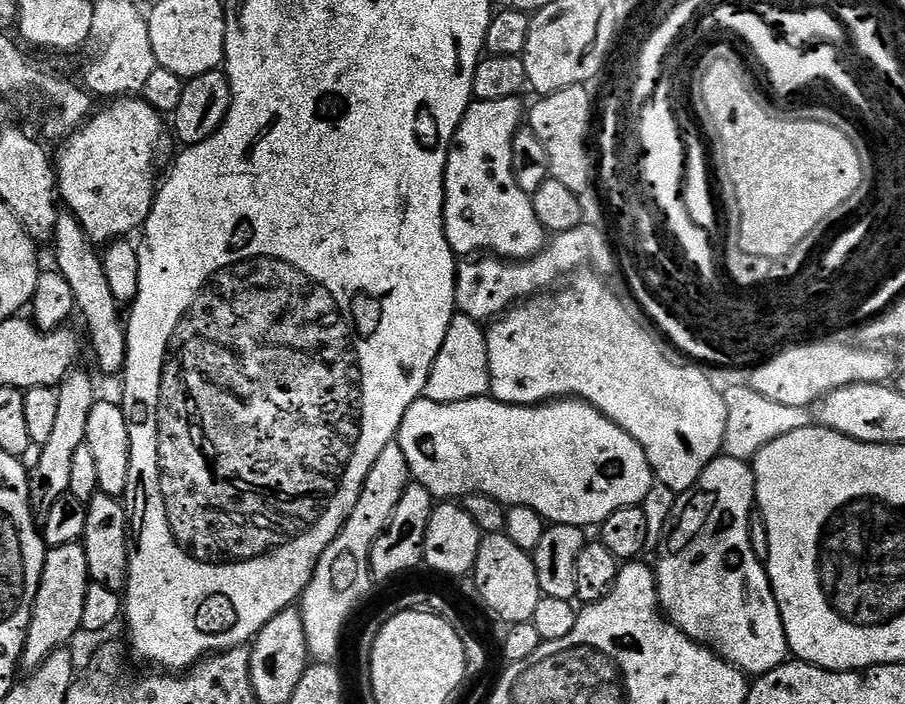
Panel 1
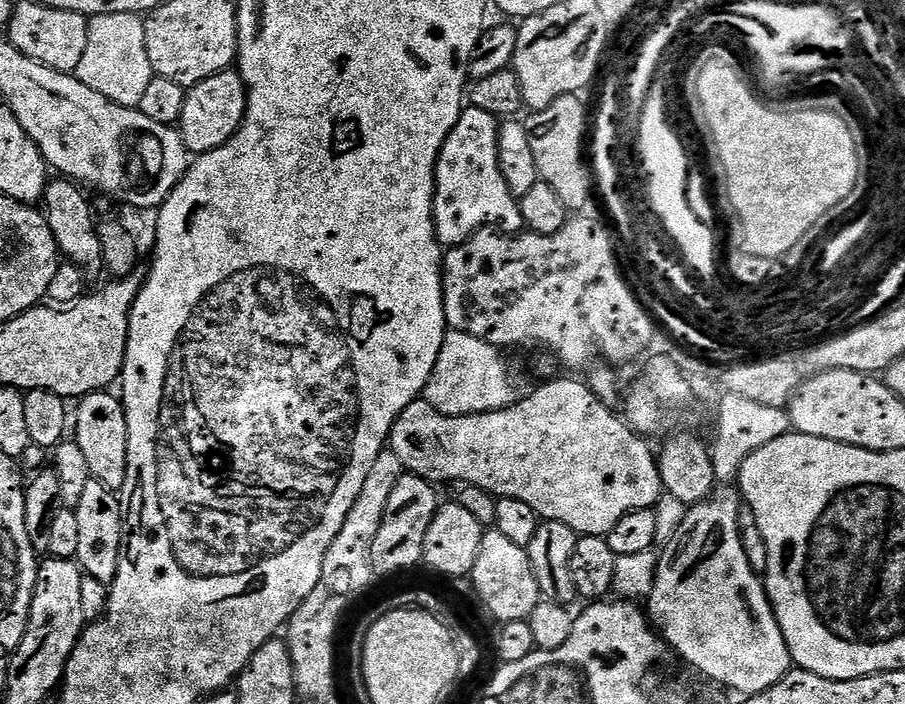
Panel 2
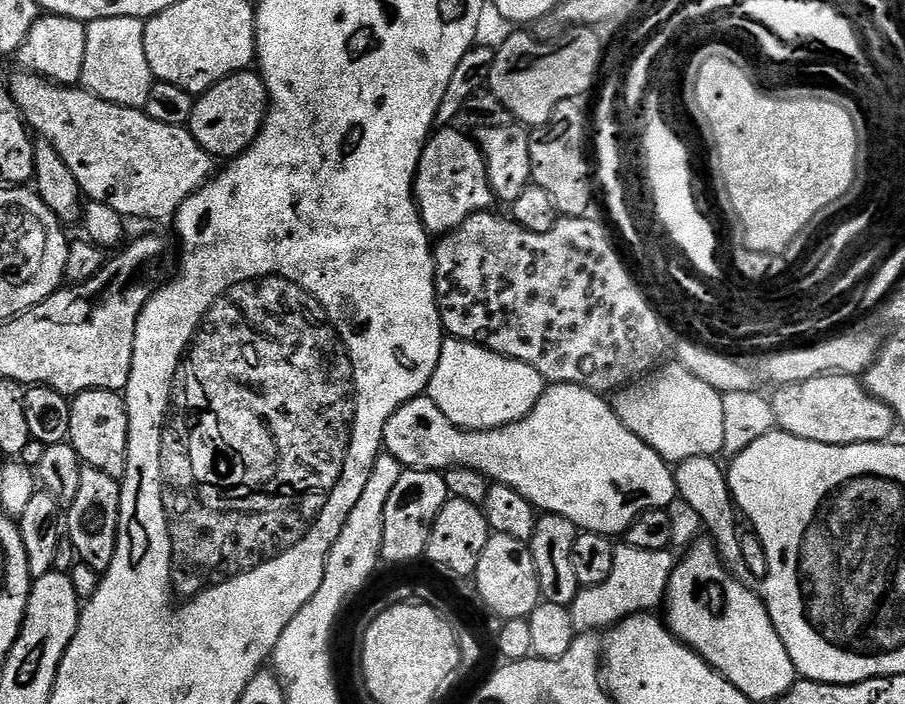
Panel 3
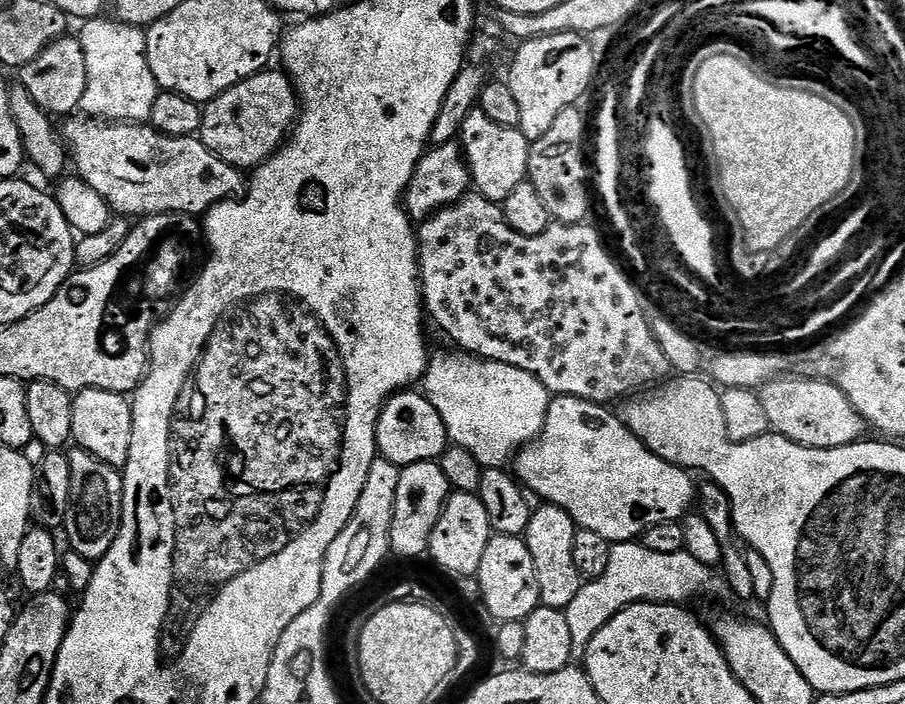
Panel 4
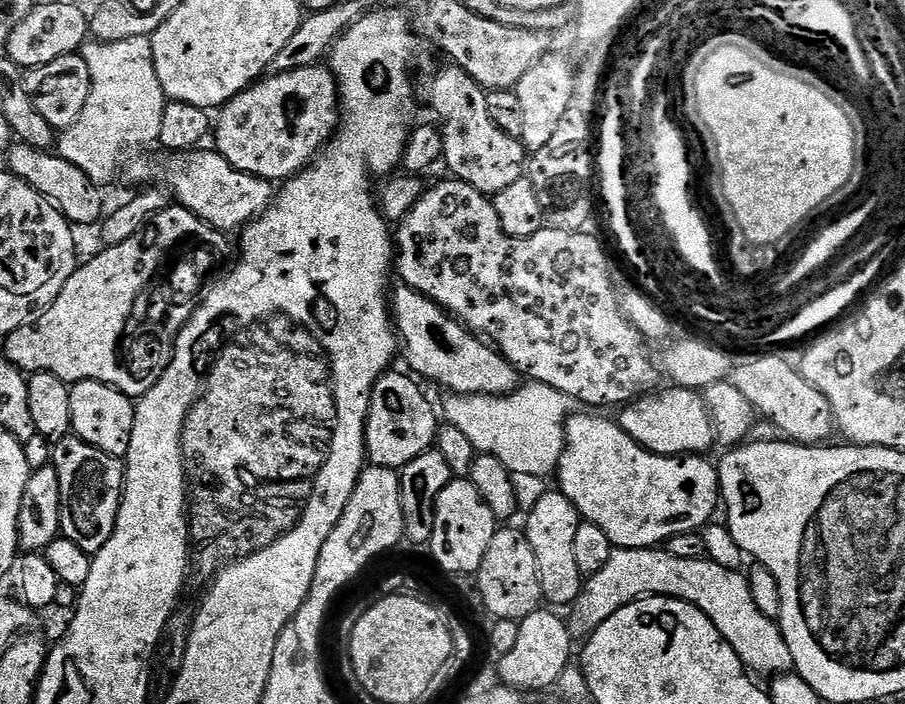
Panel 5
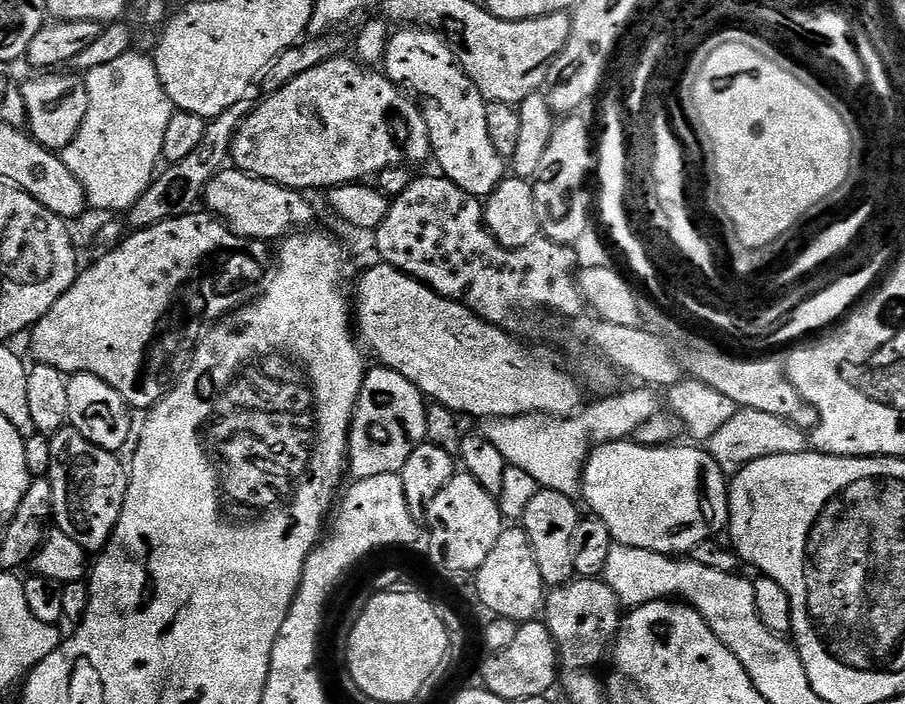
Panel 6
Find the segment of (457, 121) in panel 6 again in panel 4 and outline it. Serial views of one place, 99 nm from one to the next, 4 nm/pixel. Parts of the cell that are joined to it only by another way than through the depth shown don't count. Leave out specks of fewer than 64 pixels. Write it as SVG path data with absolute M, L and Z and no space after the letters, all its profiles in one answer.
M477 106L464 119L458 140L464 149L468 173L472 176L471 187L490 202L503 205L504 200L510 198L510 193L527 181L532 145L519 127L498 126L498 122L486 118Z

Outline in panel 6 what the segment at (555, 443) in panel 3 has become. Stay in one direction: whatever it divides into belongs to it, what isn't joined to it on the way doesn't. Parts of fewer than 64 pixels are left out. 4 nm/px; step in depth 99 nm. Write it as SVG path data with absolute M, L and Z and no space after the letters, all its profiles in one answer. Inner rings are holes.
M383 366L375 367L365 371L364 385L348 432L347 467L357 480L374 474L398 474L402 466L406 466L406 458L410 458L417 446L426 440L426 397L402 378L402 374ZM631 439L615 440L609 444L598 444L593 448L588 460L584 464L584 478L582 481L582 500L588 503L587 511L596 516L612 531L612 539L616 544L621 544L627 548L637 548L638 550L650 550L663 556L673 558L683 557L690 554L702 542L713 539L715 532L724 532L728 523L728 484L726 483L726 473L724 469L714 462L714 458L707 450L700 446L688 446L692 448L672 448L673 446L649 446L638 444Z

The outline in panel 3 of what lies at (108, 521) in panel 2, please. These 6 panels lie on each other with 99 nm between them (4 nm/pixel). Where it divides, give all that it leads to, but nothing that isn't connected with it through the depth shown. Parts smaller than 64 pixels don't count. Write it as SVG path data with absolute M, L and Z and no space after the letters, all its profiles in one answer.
M84 466L82 479L78 481L78 494L66 508L66 536L74 546L79 563L101 574L107 572L110 562L114 562L120 529L120 485L121 481L110 478L110 474L102 474L102 470Z

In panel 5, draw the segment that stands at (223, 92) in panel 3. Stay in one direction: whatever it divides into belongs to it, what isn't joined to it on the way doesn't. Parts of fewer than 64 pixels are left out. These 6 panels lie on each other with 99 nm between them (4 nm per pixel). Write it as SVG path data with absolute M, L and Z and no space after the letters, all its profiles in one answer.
M324 66L294 68L290 72L268 74L251 84L245 92L239 92L230 103L219 109L217 116L220 117L214 120L214 148L222 158L226 158L226 162L230 162L230 166L269 182L291 180L320 155L324 145L337 131L336 79Z

